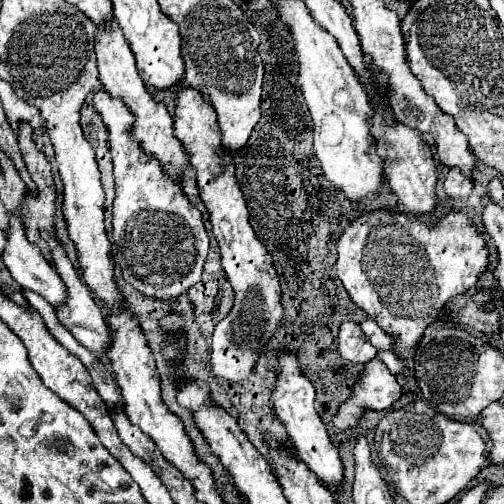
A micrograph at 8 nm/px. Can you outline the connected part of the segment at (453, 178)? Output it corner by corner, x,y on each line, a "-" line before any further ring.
451,169
445,179
445,193
449,197
469,197
473,189
473,181
465,177
459,169

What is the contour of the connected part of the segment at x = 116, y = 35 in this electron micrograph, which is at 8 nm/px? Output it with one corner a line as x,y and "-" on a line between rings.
113,23
111,31
103,31
101,27
97,27
97,43
95,43
95,53
97,53
97,67
99,67
99,81
103,83
103,89
111,95
121,99
127,109
135,115
135,125
131,129
133,139
141,145
143,153
157,157
161,161
161,167
165,171
165,175
169,175
177,185
181,185
183,173
187,167
191,167
189,163
189,153
185,151
185,147
181,147
181,141
173,135
173,117
169,115
167,107
163,103
159,103
151,91
145,87
145,83
141,81
139,73
137,73
137,65
135,65
135,57
133,51
129,47
129,43
125,41
121,29
117,23

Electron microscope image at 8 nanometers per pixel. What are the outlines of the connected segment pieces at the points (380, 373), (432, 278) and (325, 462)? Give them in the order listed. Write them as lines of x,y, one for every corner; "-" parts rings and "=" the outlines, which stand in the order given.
375,357
373,361
365,363
361,377
355,383
353,397
339,407
339,413
335,415
333,423
339,429
355,427
363,411
387,411
401,395
403,387
399,385
397,375
393,375
387,365
=
377,209
355,219
351,227
343,231
337,251
339,257
335,267
343,287
353,303
361,307
393,339
393,353
401,361
405,361
405,357
413,357
425,329
435,321
435,317
445,313
445,305
451,299
471,289
489,265
485,241
471,225
471,219
459,211
449,211
439,221
425,221
391,209
=
283,353
279,357
279,379
277,379
277,385
271,393
271,405
289,433
297,457
321,479
323,485
327,485
333,493
337,493
343,485
343,463
341,463
337,447
329,439
325,423
317,415
315,387
301,373
299,363
297,363
295,355
291,355
291,353

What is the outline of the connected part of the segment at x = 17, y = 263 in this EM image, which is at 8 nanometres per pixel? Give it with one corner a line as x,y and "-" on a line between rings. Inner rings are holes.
11,217
9,221
11,229
7,231
7,245
5,245
5,251
3,251
3,261
9,269
9,273
13,275
13,279
23,287
23,289
29,289
29,291
35,291
39,293
41,297
45,297
55,309
65,305
65,283
61,281
59,273
49,265
49,261
41,255
39,247
31,245
25,237
25,229
23,229
23,223
19,217

